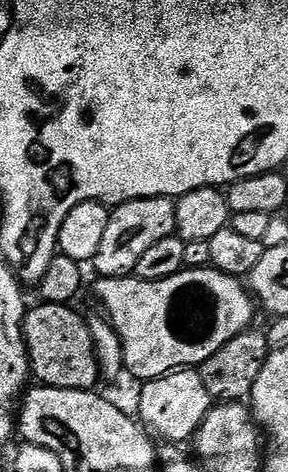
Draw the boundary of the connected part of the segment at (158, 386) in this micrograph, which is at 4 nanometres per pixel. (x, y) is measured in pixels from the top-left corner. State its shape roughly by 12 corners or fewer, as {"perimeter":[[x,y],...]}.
{"perimeter":[[194,368],[143,381],[137,417],[189,443],[212,408]]}

